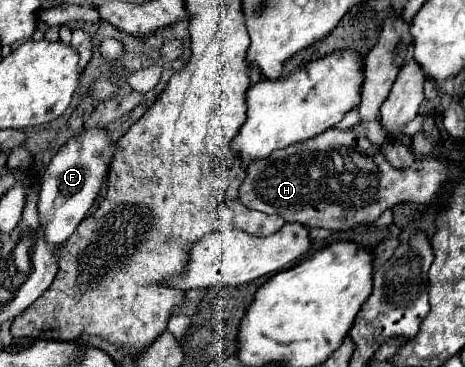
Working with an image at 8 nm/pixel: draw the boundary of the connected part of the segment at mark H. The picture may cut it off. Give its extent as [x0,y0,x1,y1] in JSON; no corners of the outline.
[238,127,448,231]

